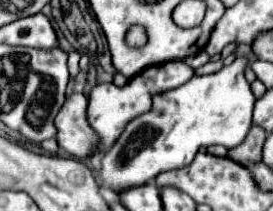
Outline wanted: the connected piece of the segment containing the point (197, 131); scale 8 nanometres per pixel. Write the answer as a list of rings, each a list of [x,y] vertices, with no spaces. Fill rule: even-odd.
[[[237,57],[231,65],[213,75],[195,75],[185,85],[155,95],[153,109],[133,119],[117,143],[105,151],[101,163],[101,179],[107,189],[119,193],[155,179],[163,171],[189,165],[201,147],[223,145],[237,147],[249,133],[255,95],[245,79],[247,57]]]

